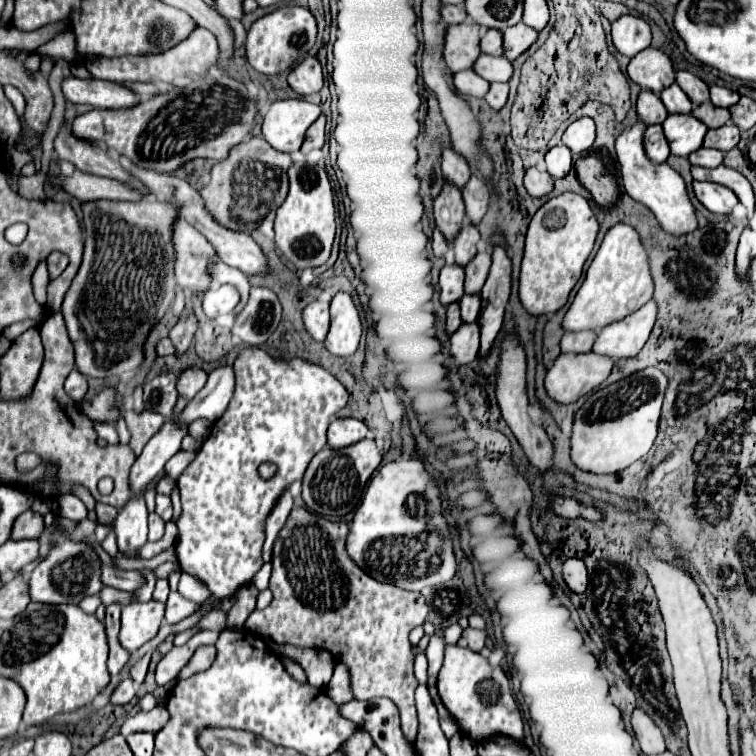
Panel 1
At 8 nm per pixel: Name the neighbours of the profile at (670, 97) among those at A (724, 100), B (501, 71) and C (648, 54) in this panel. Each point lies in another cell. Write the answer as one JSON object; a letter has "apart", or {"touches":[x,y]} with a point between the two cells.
{"A":"apart","B":"apart","C":{"touches":[666,88]}}

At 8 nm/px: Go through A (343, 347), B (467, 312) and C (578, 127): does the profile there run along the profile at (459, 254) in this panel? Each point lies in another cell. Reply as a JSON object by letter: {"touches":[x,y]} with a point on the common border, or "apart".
{"A":"apart","B":"apart","C":"apart"}

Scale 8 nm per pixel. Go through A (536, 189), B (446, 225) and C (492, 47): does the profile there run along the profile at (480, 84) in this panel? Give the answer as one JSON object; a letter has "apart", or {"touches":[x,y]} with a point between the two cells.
{"A":"apart","B":"apart","C":"apart"}

